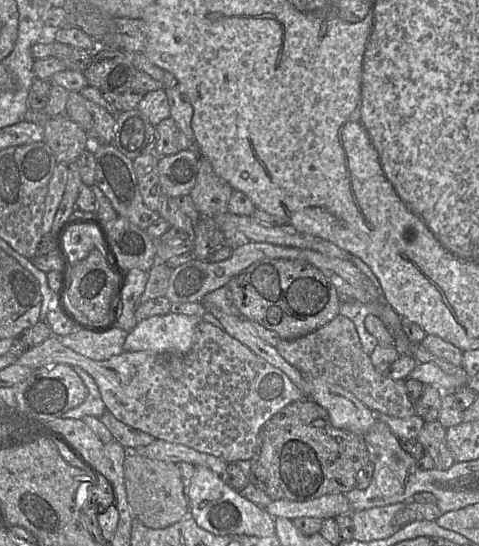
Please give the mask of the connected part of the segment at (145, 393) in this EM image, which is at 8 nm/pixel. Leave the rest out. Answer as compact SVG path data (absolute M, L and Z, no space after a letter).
M204 320L197 325L192 348L185 355L137 351L95 361L64 346L59 337L52 335L40 345L26 350L16 363L33 369L56 364L78 366L92 376L106 408L122 423L155 439L182 444L227 463L250 460L261 427L288 404L307 399L281 370L256 355L224 329Z

